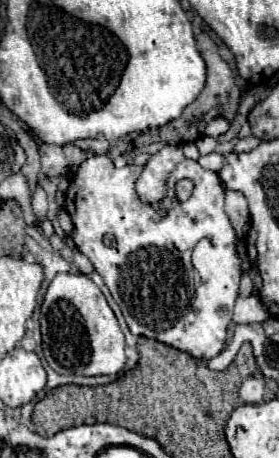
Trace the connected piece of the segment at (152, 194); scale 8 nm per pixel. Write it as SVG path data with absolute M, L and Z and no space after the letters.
M164 146L148 158L136 180L136 194L142 204L154 204L166 198L168 176L182 160L182 146Z

